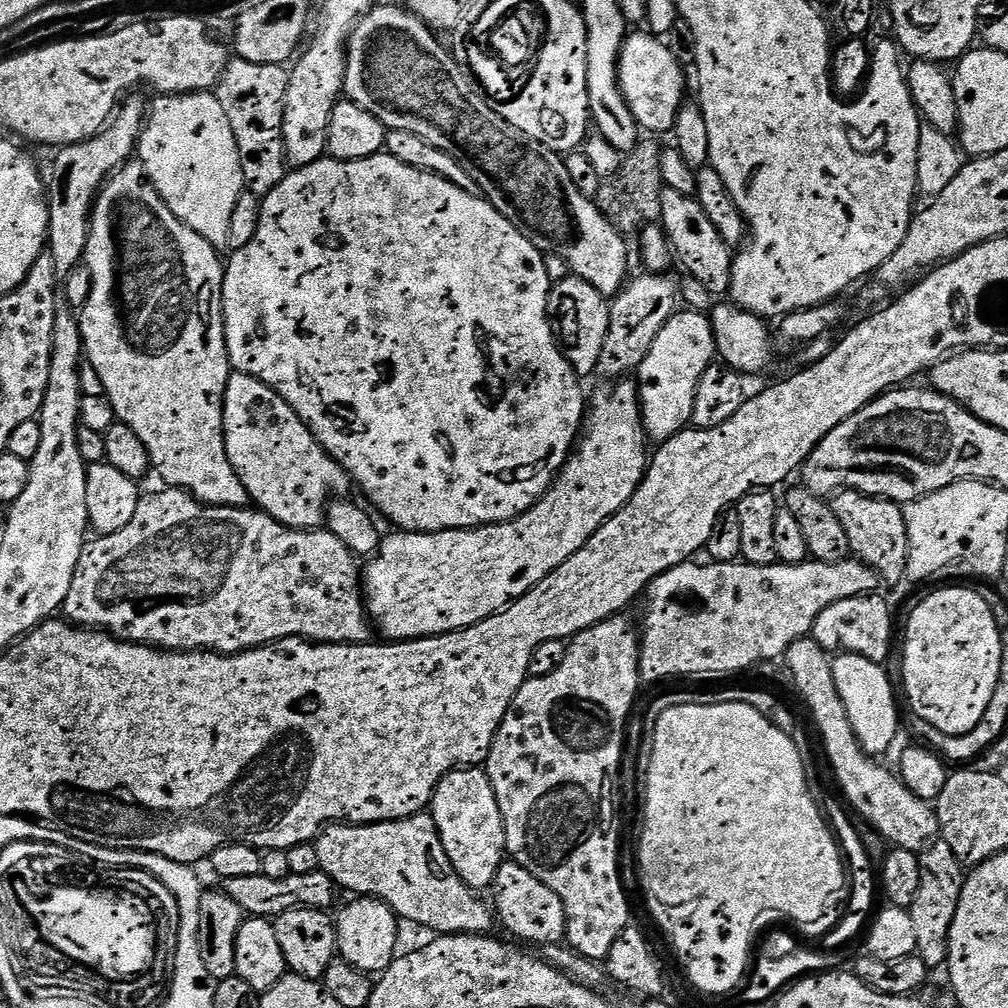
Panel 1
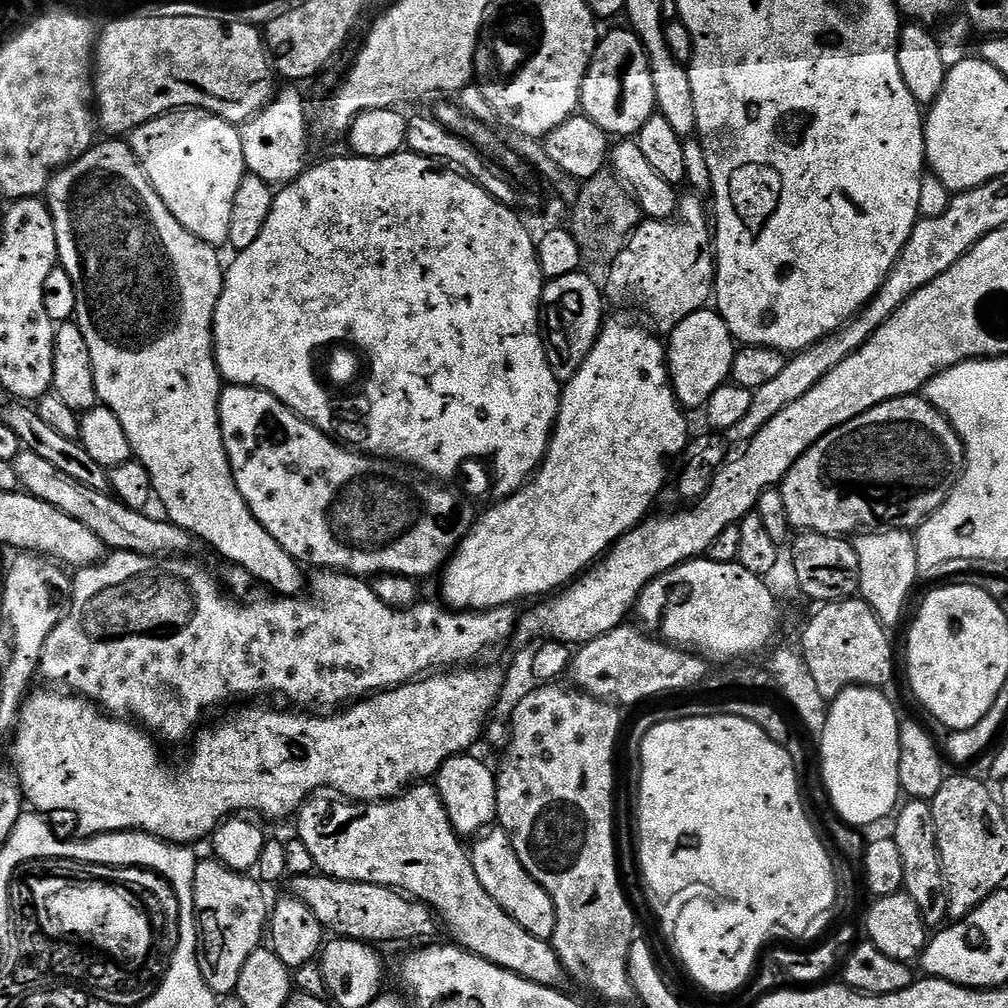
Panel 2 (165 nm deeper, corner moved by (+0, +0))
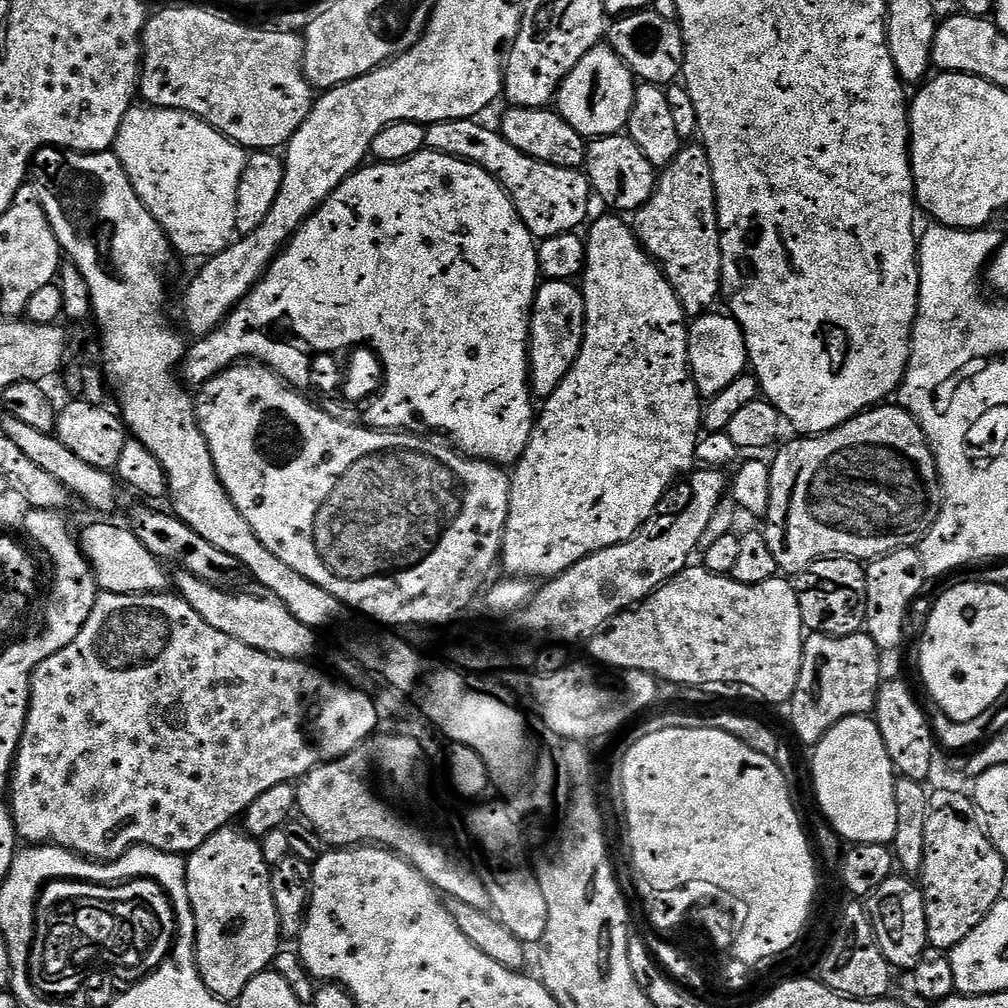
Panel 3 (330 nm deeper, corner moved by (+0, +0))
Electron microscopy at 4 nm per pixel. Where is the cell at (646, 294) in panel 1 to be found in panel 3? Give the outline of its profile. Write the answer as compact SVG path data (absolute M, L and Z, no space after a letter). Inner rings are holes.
M688 142L680 153L659 173L652 197L636 209L634 213L634 231L640 245L649 256L664 269L664 277L678 294L680 305L689 317L703 316L713 307L715 300L721 299L720 275L722 274L722 254L720 253L720 223L716 209L716 191L714 174L710 170L710 158L703 146Z

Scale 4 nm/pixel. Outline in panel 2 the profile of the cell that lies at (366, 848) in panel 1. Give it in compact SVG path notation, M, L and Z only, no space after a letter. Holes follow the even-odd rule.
M421 782L399 796L393 796L391 800L379 802L337 798L331 791L321 790L301 804L298 819L295 835L306 842L306 850L310 850L317 869L323 875L336 880L381 884L414 896L431 906L446 925L447 931L448 928L452 931L451 939L464 951L473 952L478 958L486 958L486 962L502 966L535 984L547 988L560 988L563 985L566 973L551 943L534 938L530 930L522 930L522 926L518 926L518 922L514 922L514 918L510 918L510 914L506 914L506 910L502 910L498 902L490 898L490 894L486 894L486 886L478 882L469 849L460 845L463 844L461 837L457 836L440 793L431 783Z

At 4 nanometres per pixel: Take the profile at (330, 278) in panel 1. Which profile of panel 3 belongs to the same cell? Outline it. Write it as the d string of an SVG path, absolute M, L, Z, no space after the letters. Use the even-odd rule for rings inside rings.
M422 151L418 154L414 154L409 160L399 160L393 164L386 164L383 162L372 162L367 166L361 167L359 170L352 173L345 180L343 180L338 187L330 194L330 198L326 198L326 202L322 202L322 206L316 209L312 215L307 216L303 222L300 223L300 228L294 233L291 238L288 239L287 244L280 249L280 253L272 259L272 264L264 272L264 277L251 288L243 298L237 302L232 313L229 314L224 322L216 327L212 333L208 336L199 337L195 341L196 345L187 349L184 357L184 363L182 365L182 376L189 385L196 384L195 386L202 386L208 380L213 380L220 372L225 372L228 368L231 368L234 364L241 362L259 362L267 364L273 372L277 372L279 376L287 380L293 388L297 390L303 390L306 386L306 373L307 373L307 355L309 350L313 349L328 349L329 346L339 346L343 344L350 344L353 341L367 341L375 345L379 349L379 353L382 354L383 360L387 361L388 367L388 395L384 402L383 407L377 409L377 411L370 418L370 422L367 427L378 428L381 430L400 430L405 427L404 424L409 420L410 423L416 424L421 420L428 429L433 433L439 434L441 437L447 438L459 451L463 452L465 456L473 457L477 460L491 460L501 466L515 465L516 461L520 459L520 456L526 450L526 446L530 442L532 437L532 425L534 423L534 408L532 412L532 400L534 401L534 393L530 387L530 365L528 363L528 349L530 347L530 329L532 326L532 303L536 301L536 289L538 287L538 269L536 266L536 244L534 243L534 237L530 229L524 225L522 218L516 213L516 208L512 204L512 199L508 197L508 192L504 189L499 182L485 168L478 167L477 164L471 163L467 160L459 160L456 156L447 156L446 154L438 154L437 152Z

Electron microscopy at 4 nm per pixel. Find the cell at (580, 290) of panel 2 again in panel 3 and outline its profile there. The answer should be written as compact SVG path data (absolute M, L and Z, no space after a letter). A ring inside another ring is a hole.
M544 280L537 287L536 301L532 303L532 326L528 349L530 387L537 397L552 396L556 387L574 366L576 359L580 357L585 322L584 294L573 281Z

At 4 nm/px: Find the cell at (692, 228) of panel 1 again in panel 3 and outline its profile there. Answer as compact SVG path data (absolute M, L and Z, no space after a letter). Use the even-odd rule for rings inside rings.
M626 134L595 137L588 144L584 168L593 193L597 197L601 196L612 207L609 209L620 214L635 213L636 209L643 206L652 197L658 179L657 169L653 168L646 154L642 154L642 150L638 150L638 146Z

